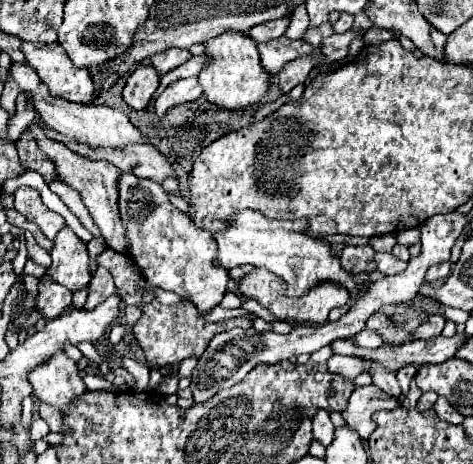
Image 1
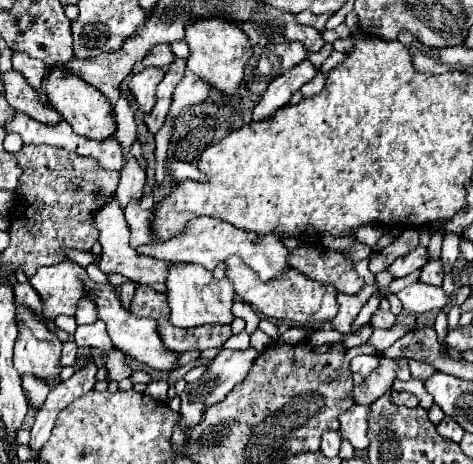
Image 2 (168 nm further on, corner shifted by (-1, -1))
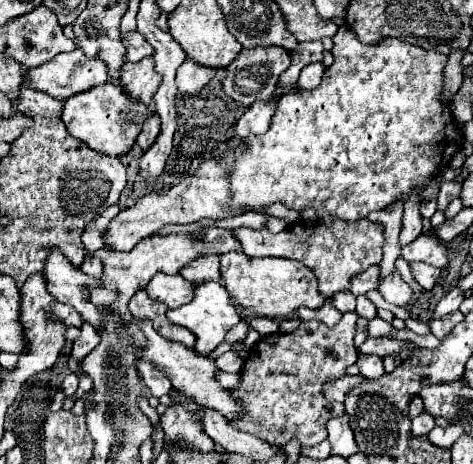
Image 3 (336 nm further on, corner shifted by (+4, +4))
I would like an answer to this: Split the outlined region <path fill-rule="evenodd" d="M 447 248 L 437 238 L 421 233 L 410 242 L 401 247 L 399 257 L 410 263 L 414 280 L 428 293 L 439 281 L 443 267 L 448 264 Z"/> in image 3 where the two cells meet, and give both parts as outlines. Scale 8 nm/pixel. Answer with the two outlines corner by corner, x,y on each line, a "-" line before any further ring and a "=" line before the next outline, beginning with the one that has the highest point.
421,233
410,242
401,247
399,257
408,263
427,262
435,268
442,269
448,264
447,248
437,238
=
414,262
410,263
410,268
414,276
414,280
422,286
424,290
427,290
428,293
439,281
441,276
441,271
435,266
428,264
427,262

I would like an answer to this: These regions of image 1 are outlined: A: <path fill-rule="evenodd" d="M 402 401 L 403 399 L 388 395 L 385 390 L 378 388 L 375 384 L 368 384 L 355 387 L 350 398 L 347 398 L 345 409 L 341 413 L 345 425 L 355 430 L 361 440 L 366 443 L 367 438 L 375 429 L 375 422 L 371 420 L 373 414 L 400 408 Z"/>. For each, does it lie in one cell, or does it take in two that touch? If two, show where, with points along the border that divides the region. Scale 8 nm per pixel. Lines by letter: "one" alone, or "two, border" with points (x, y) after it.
A: one

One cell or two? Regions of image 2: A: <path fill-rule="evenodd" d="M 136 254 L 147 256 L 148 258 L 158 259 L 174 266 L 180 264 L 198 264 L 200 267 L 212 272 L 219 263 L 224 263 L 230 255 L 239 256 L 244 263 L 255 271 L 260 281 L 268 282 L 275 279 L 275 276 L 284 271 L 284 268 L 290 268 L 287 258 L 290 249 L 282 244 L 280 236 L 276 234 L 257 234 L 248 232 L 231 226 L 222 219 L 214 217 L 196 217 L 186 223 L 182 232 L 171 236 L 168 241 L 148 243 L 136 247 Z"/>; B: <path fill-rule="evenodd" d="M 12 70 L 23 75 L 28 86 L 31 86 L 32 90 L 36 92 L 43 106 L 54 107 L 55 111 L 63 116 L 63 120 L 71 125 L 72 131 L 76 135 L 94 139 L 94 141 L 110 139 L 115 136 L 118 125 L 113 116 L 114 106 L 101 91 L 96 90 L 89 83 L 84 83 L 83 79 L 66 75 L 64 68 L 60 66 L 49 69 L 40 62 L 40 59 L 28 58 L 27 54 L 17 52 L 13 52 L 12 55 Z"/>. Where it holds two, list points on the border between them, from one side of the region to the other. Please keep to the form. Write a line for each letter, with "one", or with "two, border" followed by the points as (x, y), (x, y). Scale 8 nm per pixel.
A: one
B: two, border (49, 69), (48, 75), (41, 83), (41, 87), (46, 92), (51, 105)

